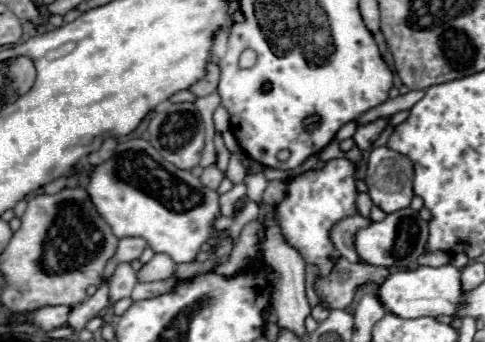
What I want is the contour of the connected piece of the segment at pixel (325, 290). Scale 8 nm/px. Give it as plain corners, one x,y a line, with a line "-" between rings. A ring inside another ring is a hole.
340,258
328,278
316,280
316,292
326,302
328,308
348,308
354,300
354,294
360,286
374,282
382,284
390,276
390,270
384,266
372,266
366,262
350,264

